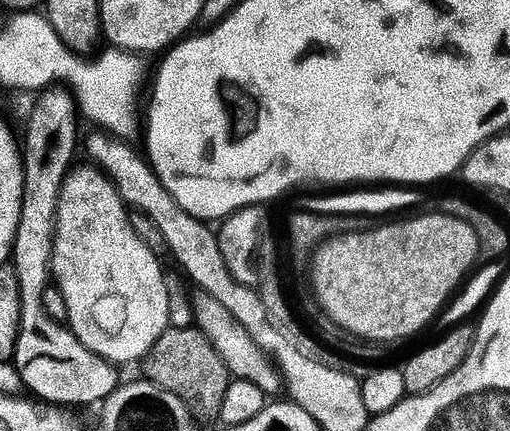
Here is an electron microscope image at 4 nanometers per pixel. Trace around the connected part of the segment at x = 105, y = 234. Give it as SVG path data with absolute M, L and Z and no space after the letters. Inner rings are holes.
M92 164L87 165L77 165L69 173L68 178L64 181L64 187L60 190L60 203L56 209L56 239L52 245L52 276L54 285L60 289L62 296L66 296L67 325L70 327L72 335L86 348L90 348L90 352L102 356L117 368L125 368L124 366L130 365L131 362L139 363L144 359L150 352L150 348L154 348L154 344L158 344L160 337L170 328L168 320L170 316L170 300L167 296L166 270L160 267L161 259L158 255L150 252L150 248L146 248L146 244L142 244L138 232L134 232L129 207L124 205L116 185L110 181L103 170Z

